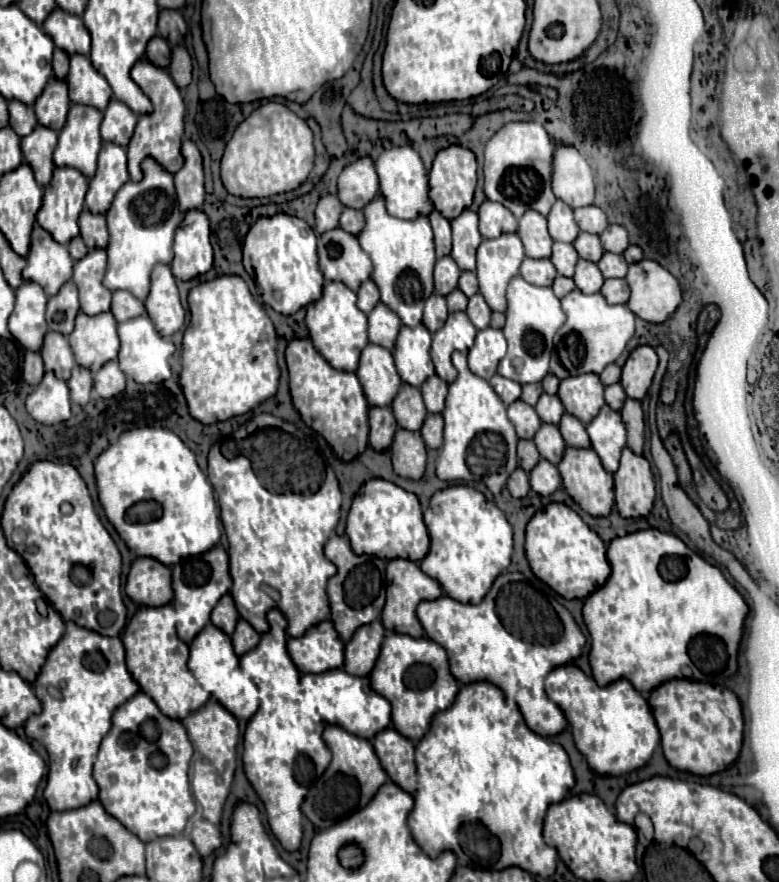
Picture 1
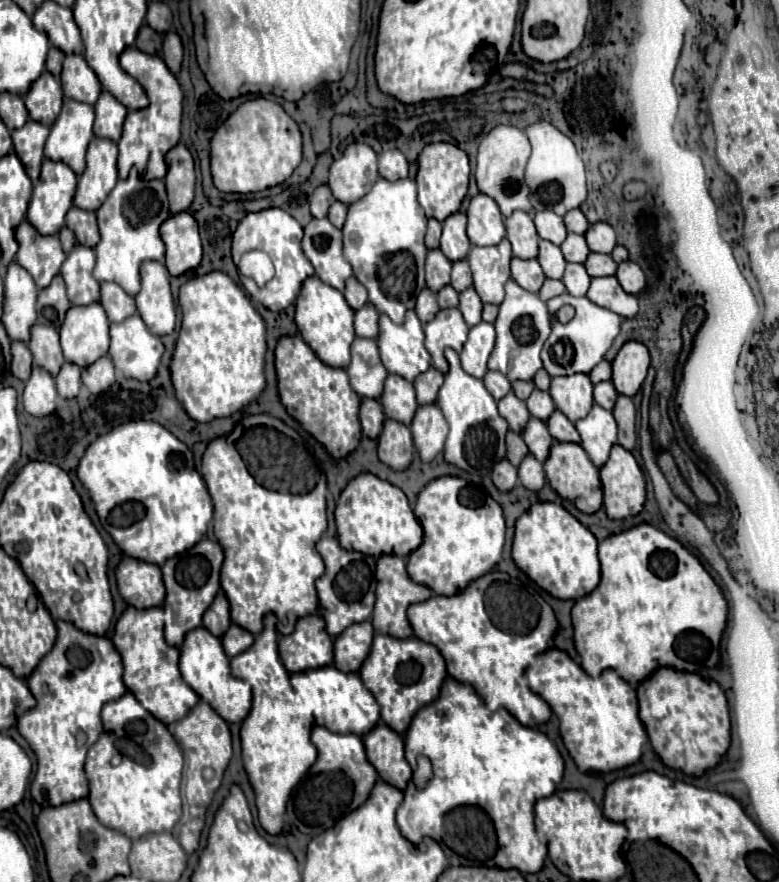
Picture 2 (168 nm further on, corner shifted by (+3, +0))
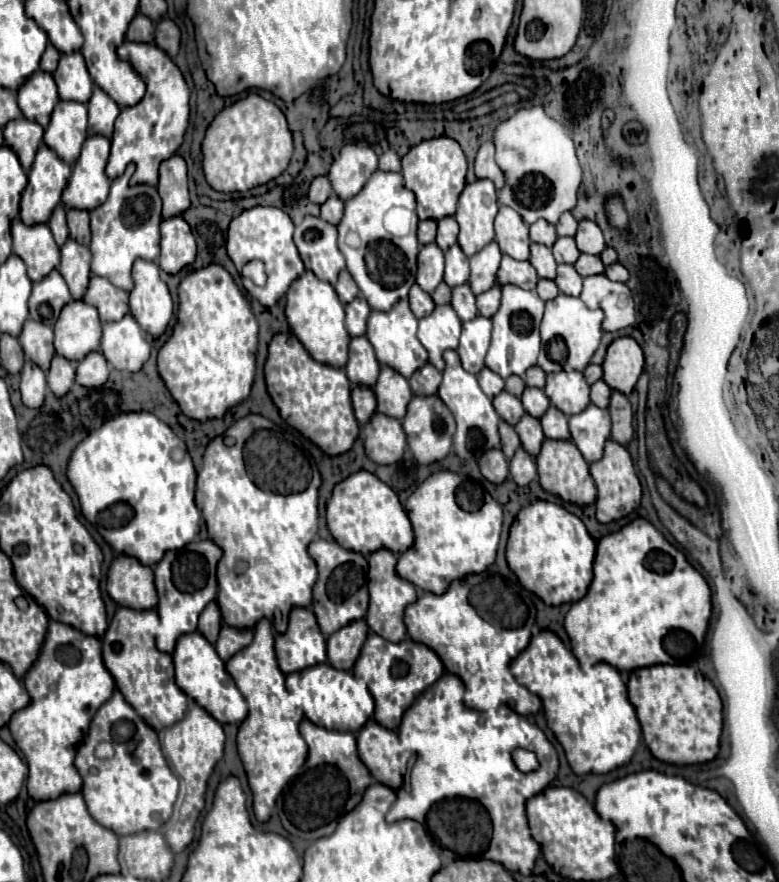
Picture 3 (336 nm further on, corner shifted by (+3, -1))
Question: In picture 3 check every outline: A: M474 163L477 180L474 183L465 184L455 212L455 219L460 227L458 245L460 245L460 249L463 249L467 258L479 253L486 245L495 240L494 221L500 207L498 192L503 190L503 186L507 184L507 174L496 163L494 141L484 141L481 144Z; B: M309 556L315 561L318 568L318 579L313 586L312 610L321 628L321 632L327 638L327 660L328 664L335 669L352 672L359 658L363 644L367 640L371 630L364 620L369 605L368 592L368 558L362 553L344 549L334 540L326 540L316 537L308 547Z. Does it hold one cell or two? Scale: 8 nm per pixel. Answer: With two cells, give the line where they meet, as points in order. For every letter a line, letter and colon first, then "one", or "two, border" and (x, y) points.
A: two, border (477, 179), (489, 179), (497, 192)
B: two, border (363, 619), (359, 618), (344, 624), (327, 638)

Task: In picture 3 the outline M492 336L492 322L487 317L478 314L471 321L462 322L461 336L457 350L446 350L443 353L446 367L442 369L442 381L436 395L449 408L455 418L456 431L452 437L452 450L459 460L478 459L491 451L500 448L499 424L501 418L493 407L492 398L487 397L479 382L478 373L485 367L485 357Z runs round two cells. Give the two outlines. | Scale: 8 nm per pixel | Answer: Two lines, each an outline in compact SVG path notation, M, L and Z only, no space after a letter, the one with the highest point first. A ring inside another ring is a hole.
M478 314L471 321L462 322L457 353L465 371L478 375L485 367L485 357L492 336L492 322Z
M451 349L444 351L443 359L446 367L442 369L442 381L436 395L455 418L456 431L452 437L452 450L459 460L475 459L478 462L487 451L500 448L499 424L502 420L493 407L492 398L487 397L479 387L477 376L463 369L457 351Z

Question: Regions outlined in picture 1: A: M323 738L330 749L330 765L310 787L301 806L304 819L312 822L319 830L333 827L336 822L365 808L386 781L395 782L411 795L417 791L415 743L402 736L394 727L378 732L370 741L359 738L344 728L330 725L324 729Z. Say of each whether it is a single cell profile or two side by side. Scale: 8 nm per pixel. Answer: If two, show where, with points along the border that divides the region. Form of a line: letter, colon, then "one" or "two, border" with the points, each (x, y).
A: two, border (371, 741), (373, 750), (389, 780)

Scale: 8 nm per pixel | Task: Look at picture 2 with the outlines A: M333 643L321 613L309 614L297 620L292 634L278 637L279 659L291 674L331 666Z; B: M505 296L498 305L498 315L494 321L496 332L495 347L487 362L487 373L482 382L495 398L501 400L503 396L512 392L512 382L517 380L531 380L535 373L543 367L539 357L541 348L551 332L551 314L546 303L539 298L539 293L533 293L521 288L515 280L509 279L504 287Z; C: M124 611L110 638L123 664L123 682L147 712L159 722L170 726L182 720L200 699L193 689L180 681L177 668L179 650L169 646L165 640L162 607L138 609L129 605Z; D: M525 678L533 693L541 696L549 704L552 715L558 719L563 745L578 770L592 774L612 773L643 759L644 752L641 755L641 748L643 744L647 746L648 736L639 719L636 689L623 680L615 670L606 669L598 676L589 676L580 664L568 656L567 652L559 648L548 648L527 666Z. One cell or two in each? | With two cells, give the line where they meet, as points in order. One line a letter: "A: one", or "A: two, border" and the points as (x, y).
A: one
B: two, border (488, 370), (500, 371), (511, 383)
C: one
D: one

